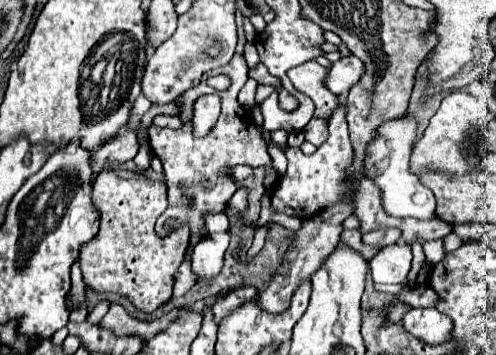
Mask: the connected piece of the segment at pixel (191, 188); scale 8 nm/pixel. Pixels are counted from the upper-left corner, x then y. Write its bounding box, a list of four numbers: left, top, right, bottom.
[148,54,278,236]

